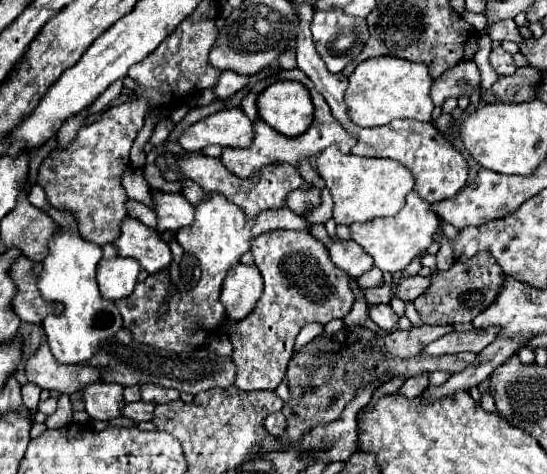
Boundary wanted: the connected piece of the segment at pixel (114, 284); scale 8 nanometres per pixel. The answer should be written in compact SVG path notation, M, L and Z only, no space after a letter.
M130 257L100 259L96 275L100 293L110 301L128 297L138 283L138 273L140 273L140 263L132 261Z

